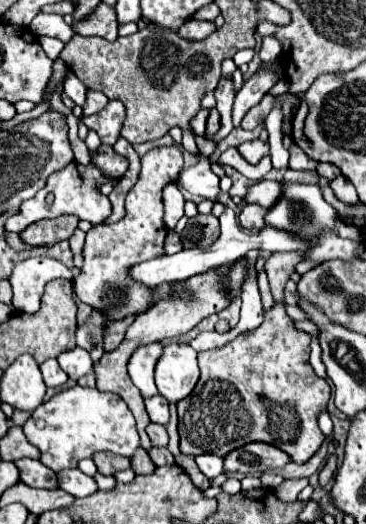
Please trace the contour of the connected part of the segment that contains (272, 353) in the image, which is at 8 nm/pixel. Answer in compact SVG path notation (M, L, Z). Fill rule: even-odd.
M276 252L266 260L266 276L270 282L270 290L276 306L266 312L264 322L254 332L240 334L232 342L222 348L198 352L200 380L190 396L178 402L178 434L180 434L180 452L190 456L200 454L216 454L226 456L228 452L242 448L250 442L268 442L290 456L292 462L304 464L308 462L324 442L324 434L318 428L318 414L326 408L330 398L330 386L326 380L318 378L310 366L310 336L298 332L292 326L292 320L284 312L282 290L290 280L296 264L304 260L300 252Z

